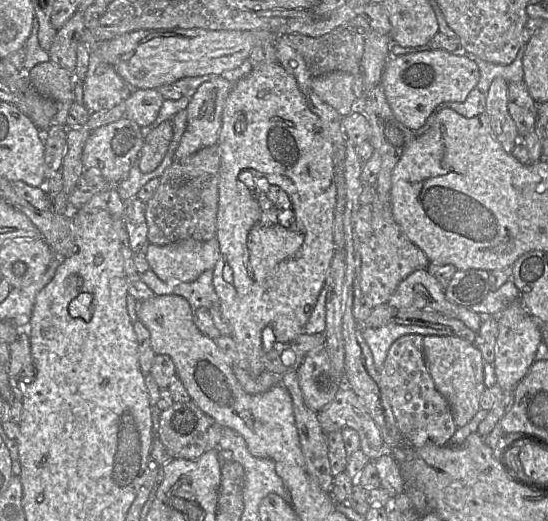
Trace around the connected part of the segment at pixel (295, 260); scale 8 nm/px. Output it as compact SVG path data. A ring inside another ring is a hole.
M279 62L253 67L247 75L233 84L223 107L222 126L217 146L220 155L220 169L215 237L219 242L220 256L213 268L213 285L219 297L220 312L229 325L231 336L240 352L240 364L234 366L244 366L252 377L257 378L262 373L269 372L266 370L267 360L276 359L277 356L273 348L269 351L264 349L262 340L263 330L266 327L272 329L273 334L271 339L269 339L269 341L273 343L272 347L274 347L275 341L281 343L292 342L297 336L303 334L304 327L315 307L320 291L325 286L326 273L336 251L333 238L334 213L337 201L337 190L334 179L334 148L330 135L320 118L309 109L303 94L299 90L296 79L290 75ZM244 170L256 170L260 172L271 185L279 186L288 195L292 210L295 213L295 222L291 227L285 228L279 224L272 226L260 224L262 211L259 203L251 190L238 178L239 174Z

